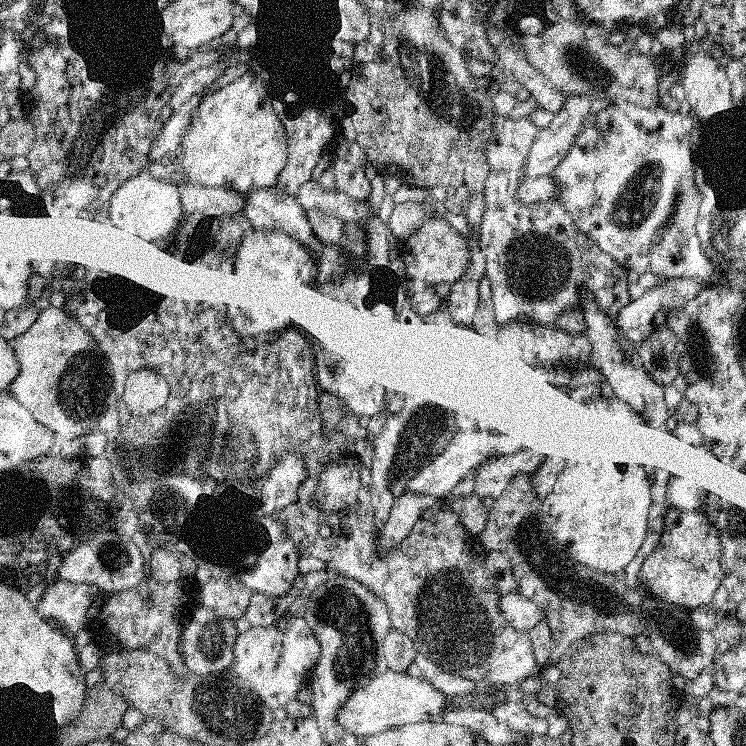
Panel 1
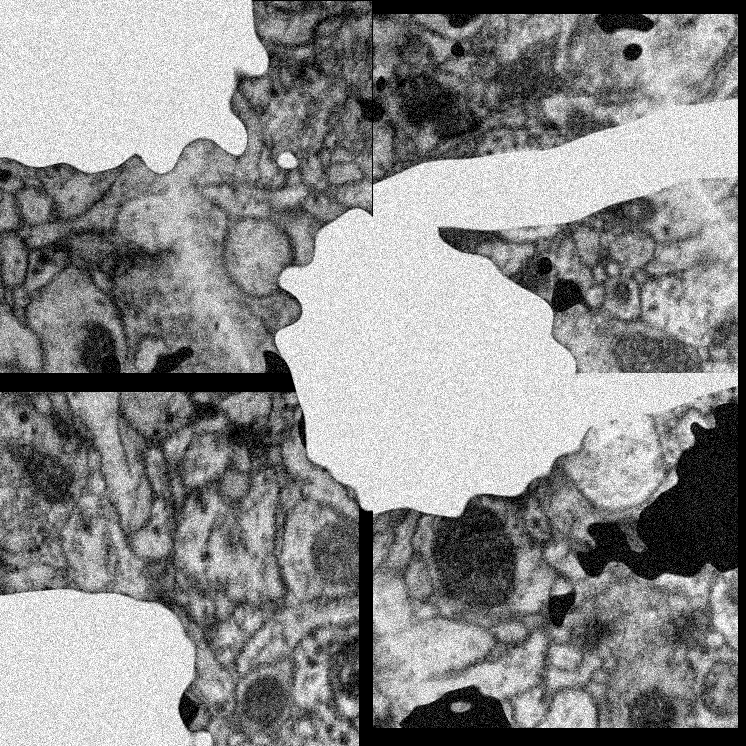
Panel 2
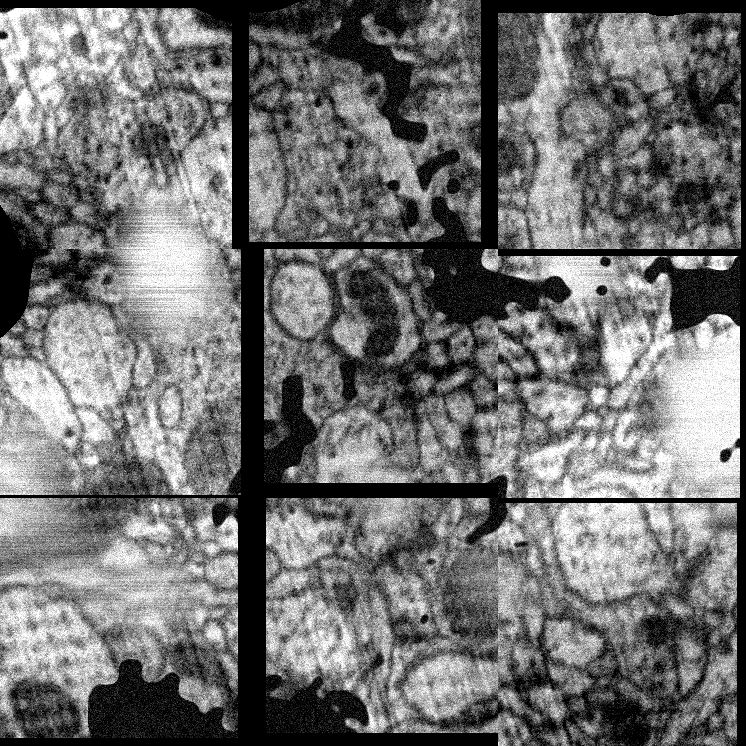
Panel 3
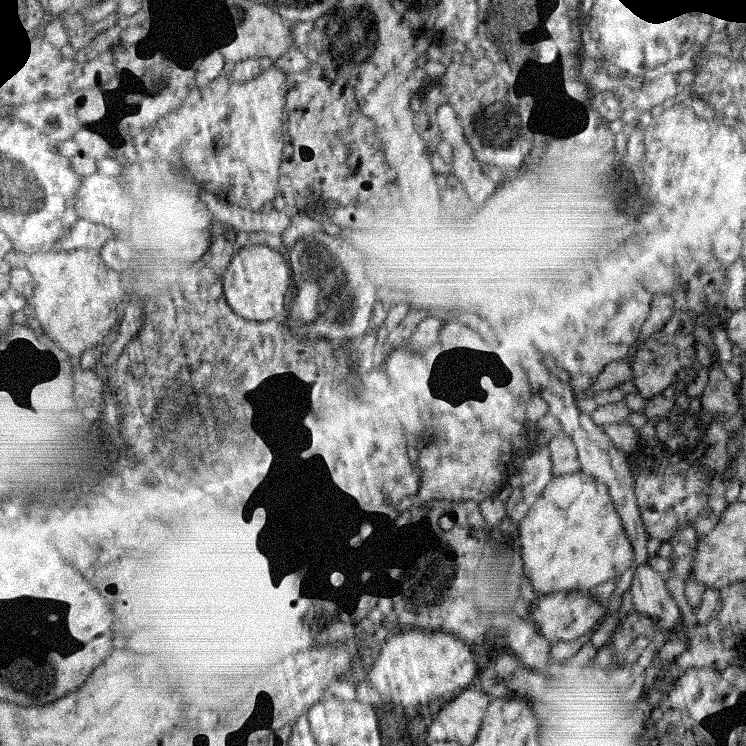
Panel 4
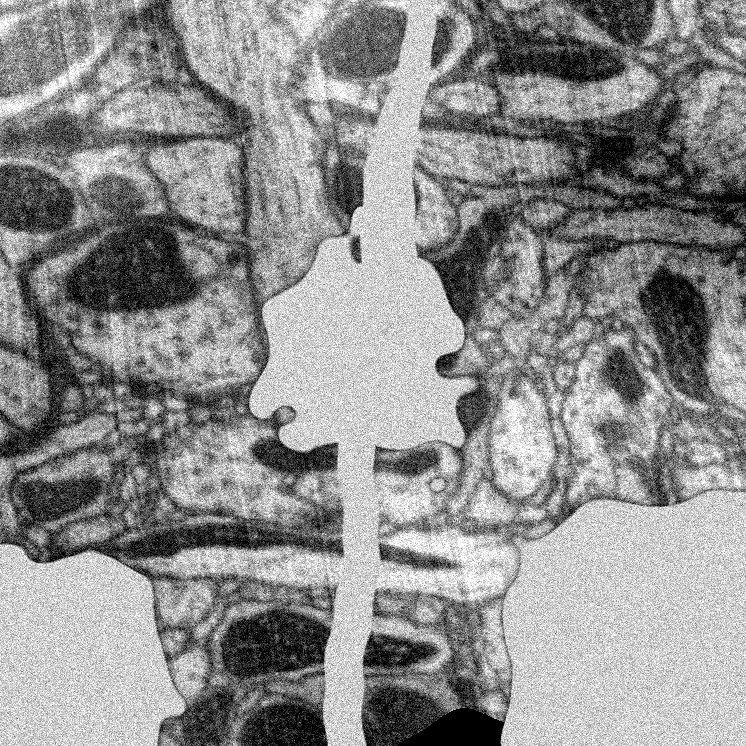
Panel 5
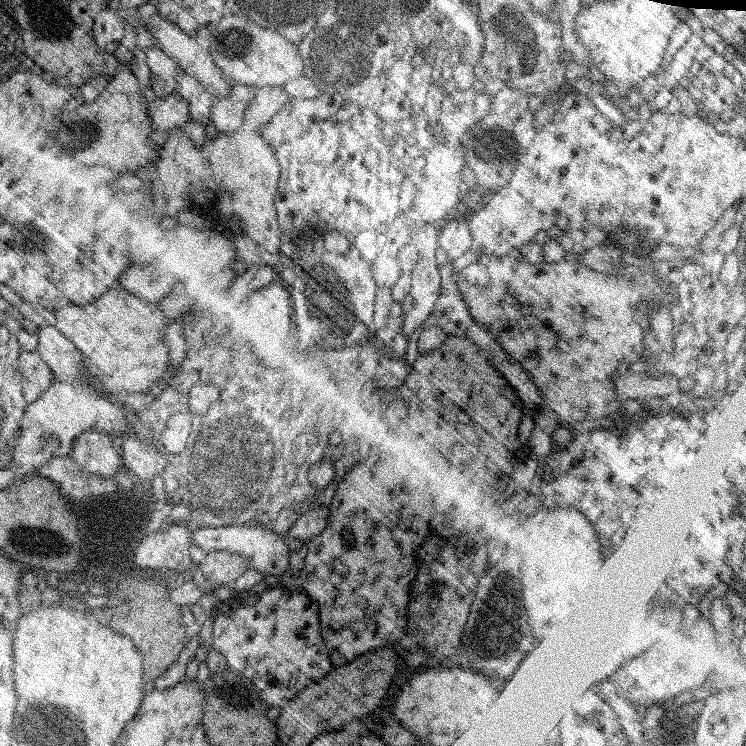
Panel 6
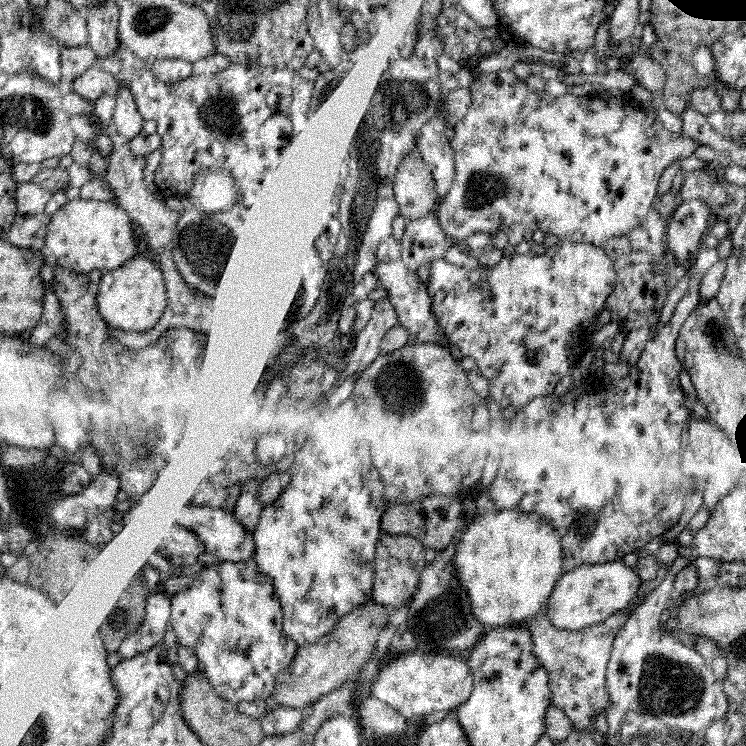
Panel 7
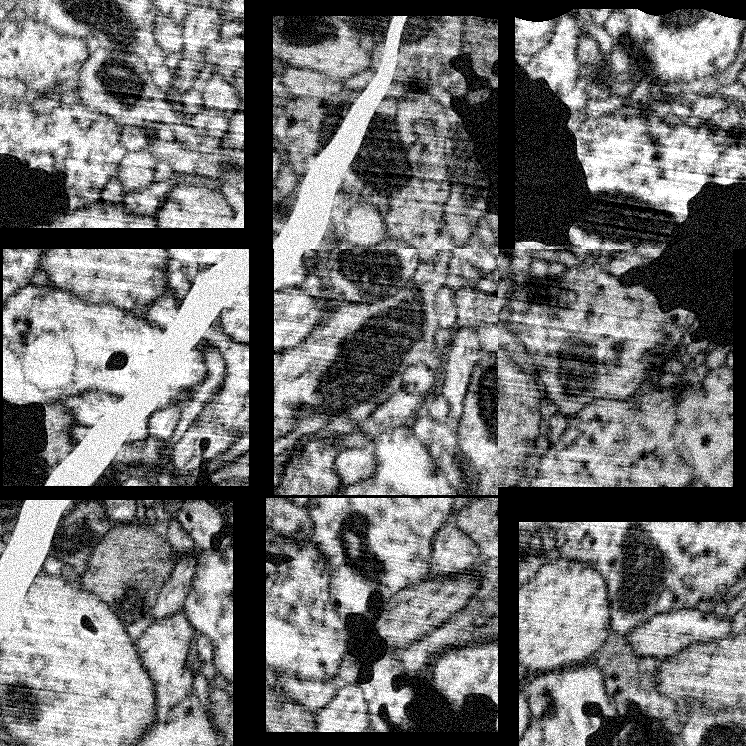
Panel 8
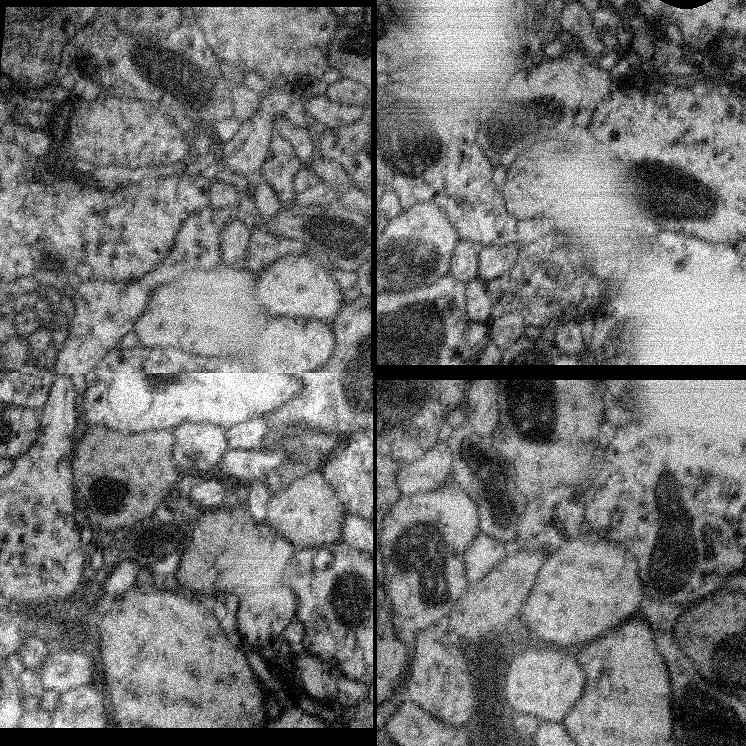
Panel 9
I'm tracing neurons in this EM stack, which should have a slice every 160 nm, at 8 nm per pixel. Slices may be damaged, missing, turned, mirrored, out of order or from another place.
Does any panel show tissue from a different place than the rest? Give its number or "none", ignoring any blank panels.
5

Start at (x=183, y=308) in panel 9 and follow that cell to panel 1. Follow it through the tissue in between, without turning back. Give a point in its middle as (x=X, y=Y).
(x=64, y=380)

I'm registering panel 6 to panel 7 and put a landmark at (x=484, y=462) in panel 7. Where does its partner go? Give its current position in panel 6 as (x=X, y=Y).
(x=513, y=478)

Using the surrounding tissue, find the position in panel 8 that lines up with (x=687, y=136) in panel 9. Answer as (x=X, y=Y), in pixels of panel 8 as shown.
(x=675, y=176)

